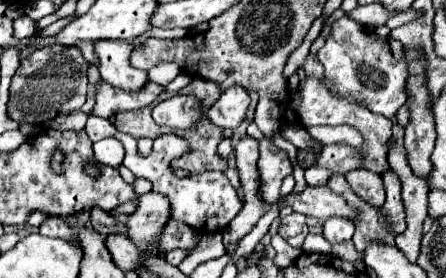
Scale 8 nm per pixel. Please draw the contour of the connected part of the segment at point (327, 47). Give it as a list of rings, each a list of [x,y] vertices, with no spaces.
[[[342,16],[332,24],[332,32],[318,52],[318,60],[324,64],[328,90],[340,100],[358,102],[370,112],[386,118],[394,118],[398,108],[406,102],[408,64],[404,60],[402,44],[392,36],[386,36],[384,40],[372,38],[364,24]]]

